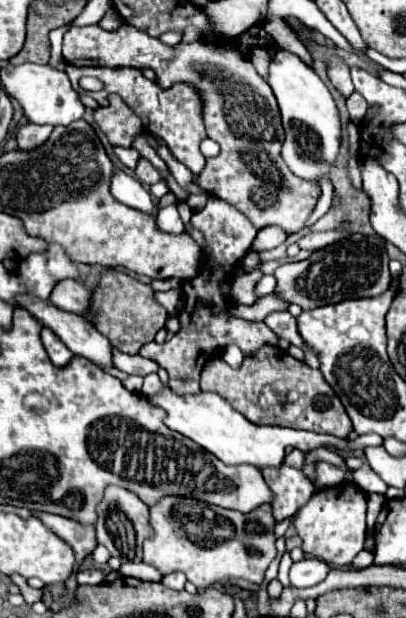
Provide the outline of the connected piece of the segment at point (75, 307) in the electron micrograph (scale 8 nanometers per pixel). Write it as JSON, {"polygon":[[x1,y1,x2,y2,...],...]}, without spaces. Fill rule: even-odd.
{"polygon":[[59,280,49,298,57,308,83,316,91,300,91,290,77,280]]}

